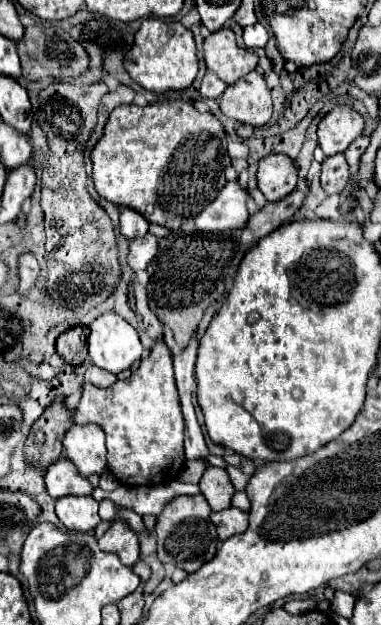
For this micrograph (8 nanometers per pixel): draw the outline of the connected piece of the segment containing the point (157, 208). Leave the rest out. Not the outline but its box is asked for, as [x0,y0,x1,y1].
[91,100,231,228]

